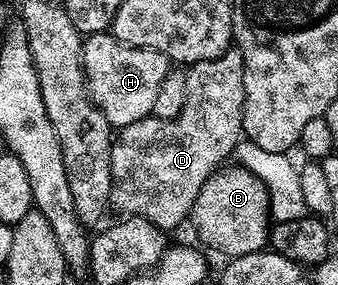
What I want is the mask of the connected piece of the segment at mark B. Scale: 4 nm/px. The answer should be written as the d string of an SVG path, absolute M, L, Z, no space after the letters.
M241 166L234 168L223 167L214 175L209 176L196 198L188 217L189 223L194 223L194 232L210 248L215 248L218 252L223 252L226 258L261 252L267 247L270 239L272 221L270 219L270 196L257 178Z

